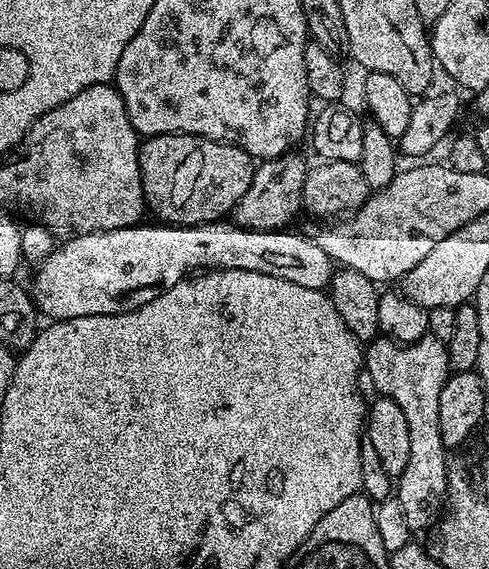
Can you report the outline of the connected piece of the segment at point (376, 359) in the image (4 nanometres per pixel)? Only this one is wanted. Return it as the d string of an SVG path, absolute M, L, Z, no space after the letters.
M423 335L417 343L395 343L387 337L377 337L367 344L364 351L363 370L366 379L376 386L377 396L394 401L398 409L406 417L406 425L410 428L410 457L406 460L406 469L398 477L394 487L395 498L400 500L402 514L406 516L406 525L413 533L427 532L439 520L444 509L444 498L448 492L449 452L442 445L442 432L438 429L438 396L442 393L442 385L448 380L448 344L433 335Z

